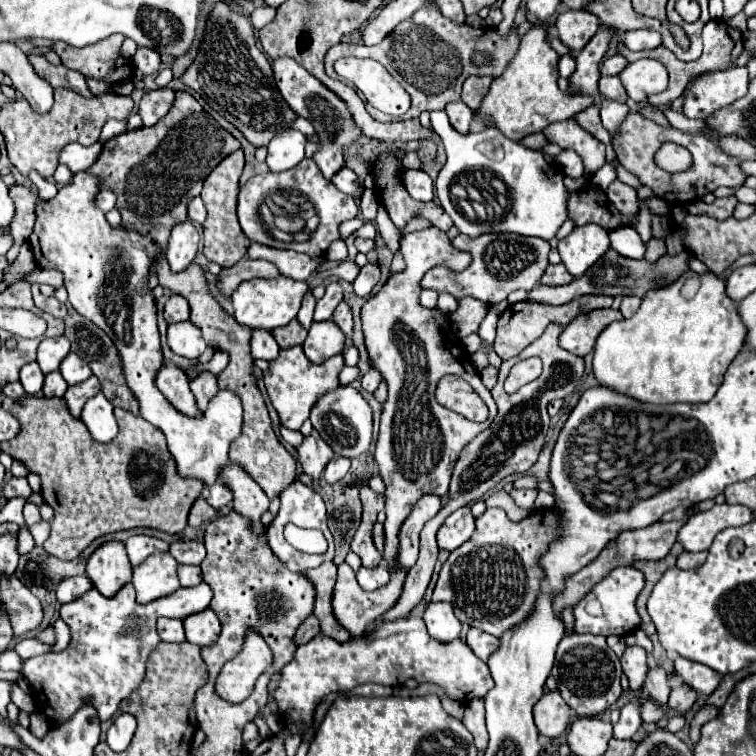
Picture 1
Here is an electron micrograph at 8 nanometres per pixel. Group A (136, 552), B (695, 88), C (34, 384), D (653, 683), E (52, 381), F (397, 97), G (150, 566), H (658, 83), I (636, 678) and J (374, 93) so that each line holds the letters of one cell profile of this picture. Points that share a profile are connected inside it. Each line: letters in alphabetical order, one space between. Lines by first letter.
A
B
C
D
E
F J
G
H
I

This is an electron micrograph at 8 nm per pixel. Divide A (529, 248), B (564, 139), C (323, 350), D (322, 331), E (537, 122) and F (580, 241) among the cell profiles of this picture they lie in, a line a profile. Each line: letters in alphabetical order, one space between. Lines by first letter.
A
B
C D
E
F

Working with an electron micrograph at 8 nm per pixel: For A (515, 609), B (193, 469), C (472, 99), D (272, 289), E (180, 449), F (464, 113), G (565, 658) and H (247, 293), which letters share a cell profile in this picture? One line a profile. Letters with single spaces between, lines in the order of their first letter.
A
B E
C
D H
F
G

